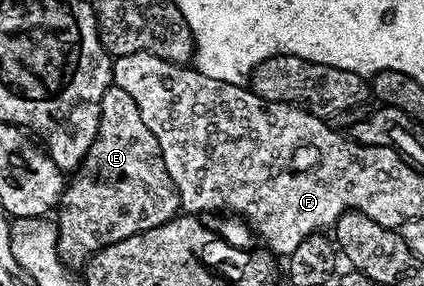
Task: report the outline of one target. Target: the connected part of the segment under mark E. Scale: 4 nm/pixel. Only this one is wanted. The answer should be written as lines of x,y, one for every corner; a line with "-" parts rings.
114,86
107,88
105,98
101,98
99,129
93,146
64,187
61,203
57,208
59,257
71,266
86,265
91,255
105,246
121,242
138,232
153,230
166,220
174,220
180,208
175,183
173,178
169,178
169,170
165,170
161,146
157,138
153,138
149,126
141,122
141,110
137,110
137,102
133,102
133,98
125,94
125,90

